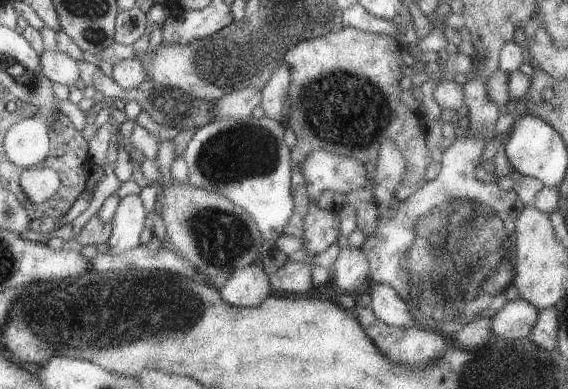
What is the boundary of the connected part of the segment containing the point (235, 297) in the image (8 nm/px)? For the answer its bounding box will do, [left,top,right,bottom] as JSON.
[219,263,271,307]

